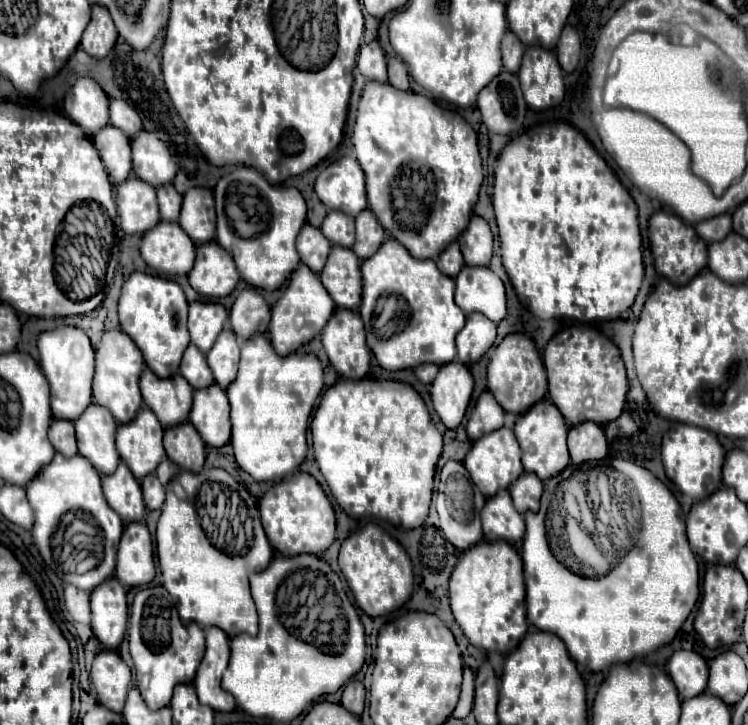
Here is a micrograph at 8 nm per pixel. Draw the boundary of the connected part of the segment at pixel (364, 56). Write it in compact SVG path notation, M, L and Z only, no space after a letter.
M374 40L370 44L362 44L358 52L358 70L366 76L366 80L386 82L386 56L382 46Z

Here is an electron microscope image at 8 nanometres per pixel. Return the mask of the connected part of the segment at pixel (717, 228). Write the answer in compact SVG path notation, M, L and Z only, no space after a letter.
M720 214L716 218L698 222L694 228L698 230L698 236L702 240L706 240L708 244L710 242L720 242L732 230L732 218L730 218L730 214Z

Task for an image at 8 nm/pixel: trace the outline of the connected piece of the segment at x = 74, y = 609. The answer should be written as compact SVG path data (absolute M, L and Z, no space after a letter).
M66 586L64 600L66 600L68 612L76 622L90 624L90 592L78 590L76 586Z

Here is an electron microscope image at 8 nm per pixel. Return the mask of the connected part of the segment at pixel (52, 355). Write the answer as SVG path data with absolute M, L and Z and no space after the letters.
M62 326L58 330L42 332L38 336L40 368L50 384L50 406L54 418L76 420L92 402L92 376L94 376L94 350L84 330Z

